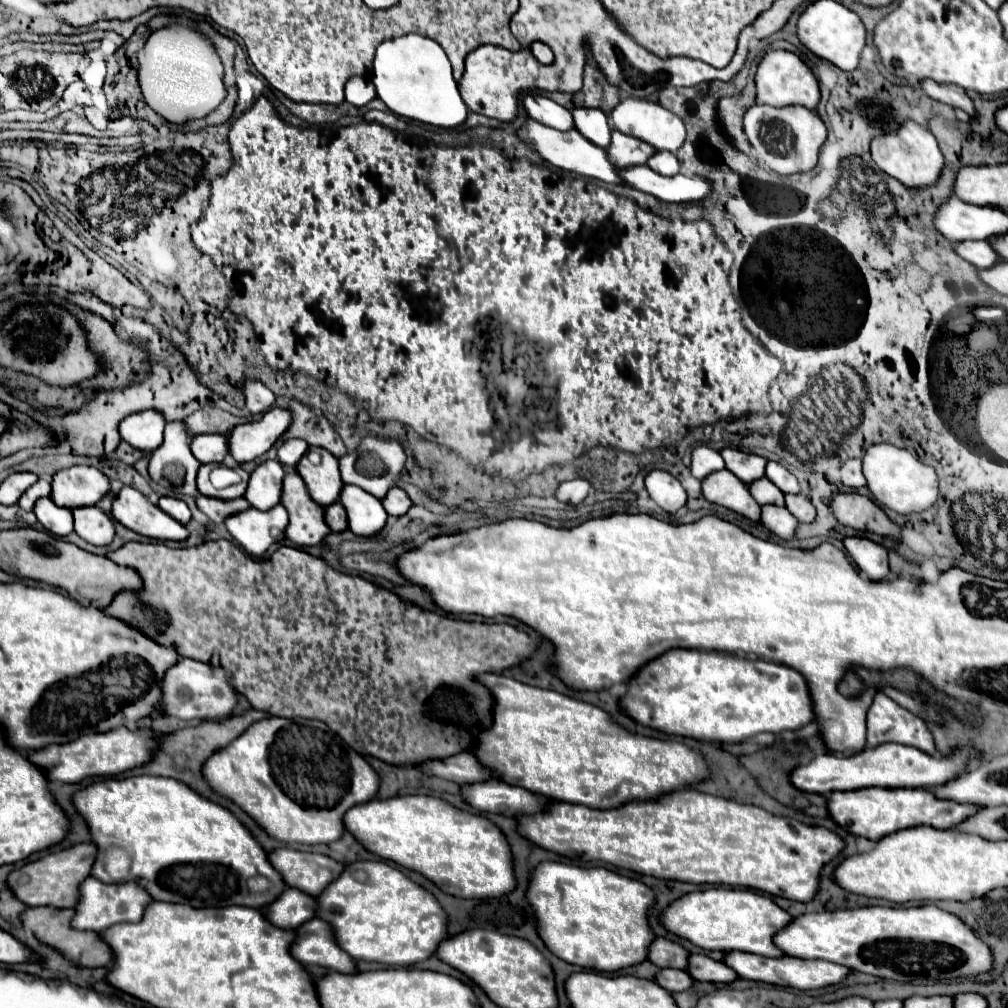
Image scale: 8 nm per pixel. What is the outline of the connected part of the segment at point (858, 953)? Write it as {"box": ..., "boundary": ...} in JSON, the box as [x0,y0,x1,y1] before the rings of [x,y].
{"box":[774,906,992,984],"boundary":[[[866,906],[854,910],[802,914],[792,918],[780,934],[774,934],[774,946],[788,956],[828,956],[824,958],[828,962],[840,962],[842,966],[850,966],[858,972],[910,984],[954,982],[992,968],[990,948],[976,938],[976,934],[960,918],[936,906]]]}

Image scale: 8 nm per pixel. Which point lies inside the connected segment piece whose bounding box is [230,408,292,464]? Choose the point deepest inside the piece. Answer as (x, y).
(248, 441)

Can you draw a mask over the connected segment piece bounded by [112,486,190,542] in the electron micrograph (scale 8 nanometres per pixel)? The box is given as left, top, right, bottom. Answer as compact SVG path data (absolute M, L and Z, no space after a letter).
M124 486L116 496L112 504L112 514L122 526L146 538L182 542L190 536L184 524L176 522L164 510L154 506L144 494L130 486Z

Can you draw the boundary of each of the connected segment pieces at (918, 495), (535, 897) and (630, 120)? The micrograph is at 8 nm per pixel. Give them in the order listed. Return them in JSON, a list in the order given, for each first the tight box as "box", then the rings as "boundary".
[{"box":[862,444,938,514],"boundary":[[[874,444],[866,450],[862,472],[874,498],[898,514],[912,514],[930,508],[938,498],[938,476],[932,466],[916,460],[908,450],[892,444]]]},{"box":[526,862,654,972],"boundary":[[[542,862],[530,874],[526,902],[534,910],[536,932],[546,948],[574,966],[616,972],[644,962],[648,946],[654,940],[646,922],[646,910],[654,904],[654,892],[638,880],[606,868]]]},{"box":[610,98,686,152],"boundary":[[[626,98],[612,110],[610,116],[612,116],[612,124],[616,130],[620,130],[628,136],[634,136],[642,142],[648,142],[658,152],[662,152],[662,150],[676,152],[686,140],[686,128],[680,122],[680,118],[656,102],[648,102],[648,100],[640,100],[640,98]]]}]

